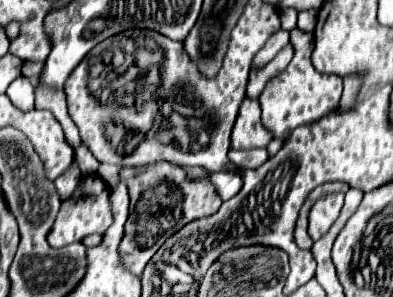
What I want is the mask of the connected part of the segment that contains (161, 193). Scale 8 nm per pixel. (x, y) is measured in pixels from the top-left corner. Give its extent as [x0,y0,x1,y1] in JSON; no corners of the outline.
[119,162,223,276]

